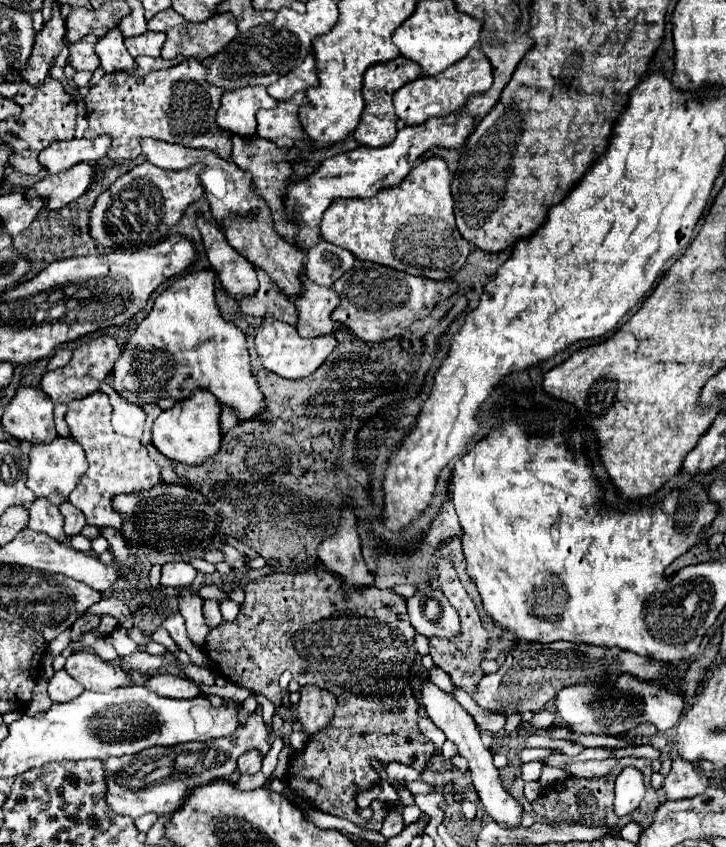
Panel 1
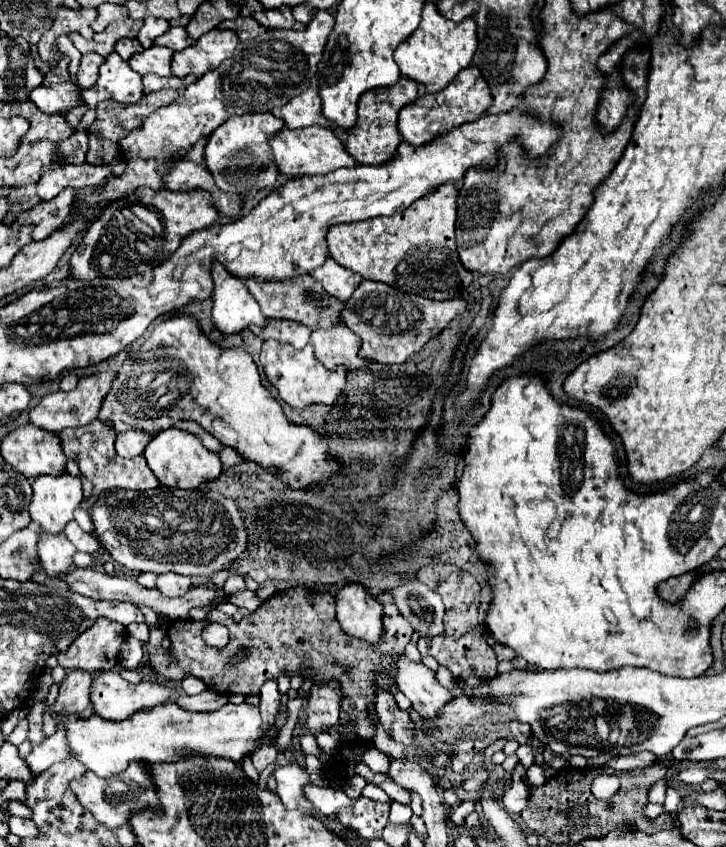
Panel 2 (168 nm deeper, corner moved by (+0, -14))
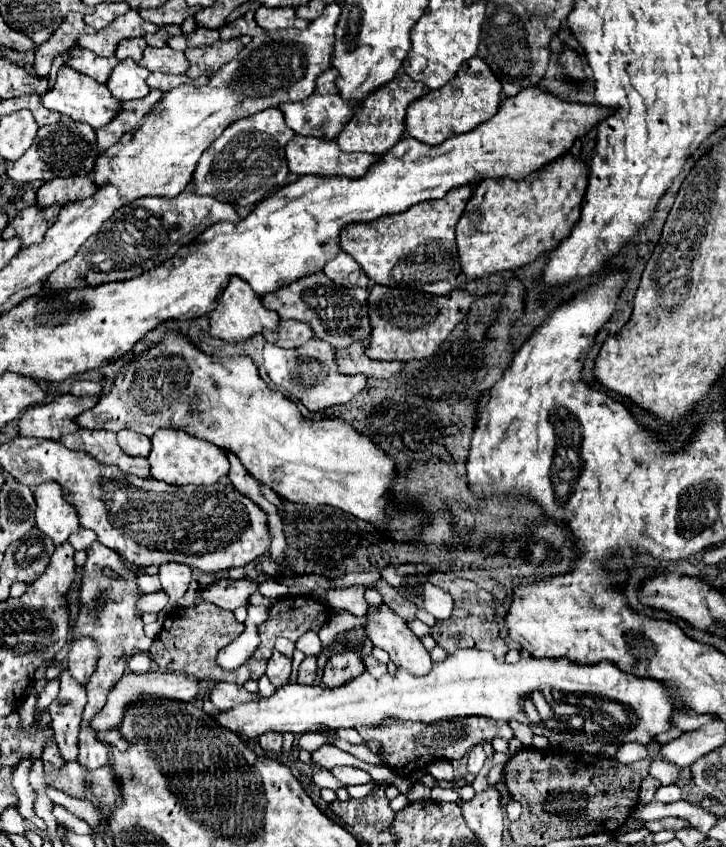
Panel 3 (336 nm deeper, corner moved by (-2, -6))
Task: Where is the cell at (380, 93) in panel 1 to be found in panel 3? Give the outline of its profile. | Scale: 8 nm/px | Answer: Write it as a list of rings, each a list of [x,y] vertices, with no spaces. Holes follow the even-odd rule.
[[[405,72],[397,74],[389,84],[377,88],[367,98],[361,100],[361,106],[357,106],[355,116],[347,122],[347,126],[337,136],[339,148],[343,152],[367,152],[381,156],[387,150],[391,150],[399,138],[405,132],[405,110],[407,106],[425,94],[425,86],[421,82],[415,82]]]

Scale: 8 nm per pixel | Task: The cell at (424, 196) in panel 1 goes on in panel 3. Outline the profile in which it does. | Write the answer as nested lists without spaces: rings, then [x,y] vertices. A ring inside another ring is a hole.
[[[447,194],[441,200],[419,202],[401,214],[383,216],[367,224],[351,224],[341,230],[341,250],[353,256],[375,284],[407,286],[445,296],[467,282],[455,244],[455,226],[463,210],[449,208]]]

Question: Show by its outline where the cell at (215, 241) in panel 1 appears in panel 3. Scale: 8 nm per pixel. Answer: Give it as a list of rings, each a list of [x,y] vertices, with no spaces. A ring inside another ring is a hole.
[[[231,276],[227,288],[223,290],[217,308],[211,312],[211,334],[217,338],[223,338],[227,342],[239,342],[245,340],[257,332],[261,332],[263,328],[269,330],[277,330],[279,324],[279,316],[267,308],[263,308],[261,298],[251,290],[251,286],[247,282],[243,282],[239,276]]]

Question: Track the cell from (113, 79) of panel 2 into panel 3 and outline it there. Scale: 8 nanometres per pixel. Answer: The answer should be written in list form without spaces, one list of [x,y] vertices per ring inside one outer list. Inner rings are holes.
[[[125,58],[113,68],[107,88],[117,100],[137,100],[149,94],[149,86],[145,84],[147,76],[147,68],[141,68],[139,64],[131,62],[131,58]]]

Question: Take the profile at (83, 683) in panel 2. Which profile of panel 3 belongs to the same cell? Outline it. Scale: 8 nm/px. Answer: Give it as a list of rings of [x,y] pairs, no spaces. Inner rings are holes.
[[[79,638],[69,652],[67,670],[81,686],[85,686],[89,682],[89,676],[95,672],[97,658],[99,650],[95,650],[95,642],[91,642],[91,638]]]

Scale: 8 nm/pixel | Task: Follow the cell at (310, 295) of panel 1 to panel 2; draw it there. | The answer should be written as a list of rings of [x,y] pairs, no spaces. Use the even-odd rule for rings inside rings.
[[[339,324],[333,330],[313,330],[311,344],[315,348],[317,360],[329,370],[343,366],[349,372],[355,372],[369,366],[367,360],[359,358],[361,338],[345,324]]]

